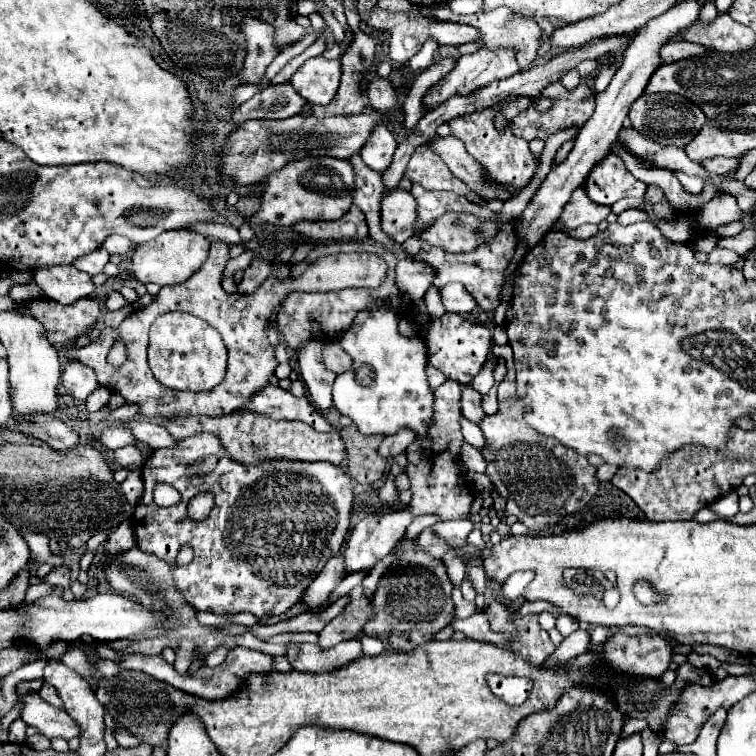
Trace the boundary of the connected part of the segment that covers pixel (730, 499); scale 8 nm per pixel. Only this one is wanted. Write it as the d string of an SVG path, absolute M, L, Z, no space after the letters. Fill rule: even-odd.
M729 492L727 496L723 496L723 500L717 500L715 504L711 504L711 508L721 516L721 518L729 518L735 516L739 512L739 496L735 492Z

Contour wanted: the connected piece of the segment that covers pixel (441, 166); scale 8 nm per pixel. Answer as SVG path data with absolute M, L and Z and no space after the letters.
M431 144L419 146L405 170L405 178L411 182L419 182L427 190L447 190L457 196L467 196L469 188L451 174L445 162L433 152Z

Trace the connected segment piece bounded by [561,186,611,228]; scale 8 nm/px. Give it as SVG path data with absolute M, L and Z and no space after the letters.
M579 186L569 204L563 208L563 214L561 214L561 222L569 228L577 228L581 224L599 224L603 222L607 216L611 214L611 208L603 208L599 204L593 204L593 200L587 196L585 188Z

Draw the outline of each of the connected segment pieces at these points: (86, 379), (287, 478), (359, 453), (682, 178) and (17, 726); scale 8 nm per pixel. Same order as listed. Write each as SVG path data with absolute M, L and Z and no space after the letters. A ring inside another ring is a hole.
M75 360L67 362L67 370L63 372L61 382L63 382L65 390L73 398L79 398L79 400L85 400L99 386L95 380L95 372L89 366L75 362Z
M197 432L189 438L177 440L175 448L159 448L141 466L145 494L135 508L133 524L137 546L145 548L169 564L175 564L181 546L191 546L195 558L187 566L177 566L173 570L177 590L187 598L195 610L207 610L213 614L229 612L251 612L257 618L279 616L295 606L295 600L303 596L303 588L311 584L317 572L327 562L329 554L341 550L353 508L353 486L351 478L331 462L299 462L299 460L265 460L261 464L239 464L223 448L217 434ZM215 454L219 464L213 474L207 476L187 476L187 464ZM159 484L171 484L183 494L181 504L171 508L161 508L153 502L153 488ZM201 492L215 496L215 504L205 520L193 520L187 512L189 500Z
M351 424L343 428L341 440L345 442L347 450L347 470L349 476L353 476L361 484L371 484L377 482L387 466L387 460L383 460L377 452L381 444L381 436L359 436L359 430Z
M673 172L673 176L677 176L681 186L691 194L699 194L703 190L703 178L699 178L699 176L687 176L683 172Z
M17 718L11 726L9 726L9 742L15 742L15 744L23 744L25 742L25 728L27 724Z

